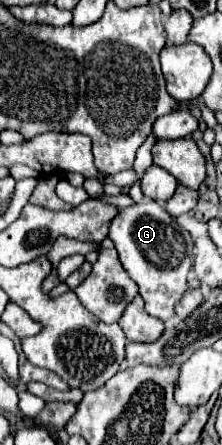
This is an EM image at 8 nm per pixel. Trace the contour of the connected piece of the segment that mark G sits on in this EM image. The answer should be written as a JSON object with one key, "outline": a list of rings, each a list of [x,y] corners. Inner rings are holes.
{"outline":[[[134,203],[120,209],[110,225],[108,237],[114,241],[126,273],[136,281],[146,303],[146,311],[160,321],[172,317],[174,305],[188,289],[186,275],[192,265],[194,251],[190,233],[182,225],[178,225],[176,219],[172,219],[168,211],[162,209],[158,203]]]}

